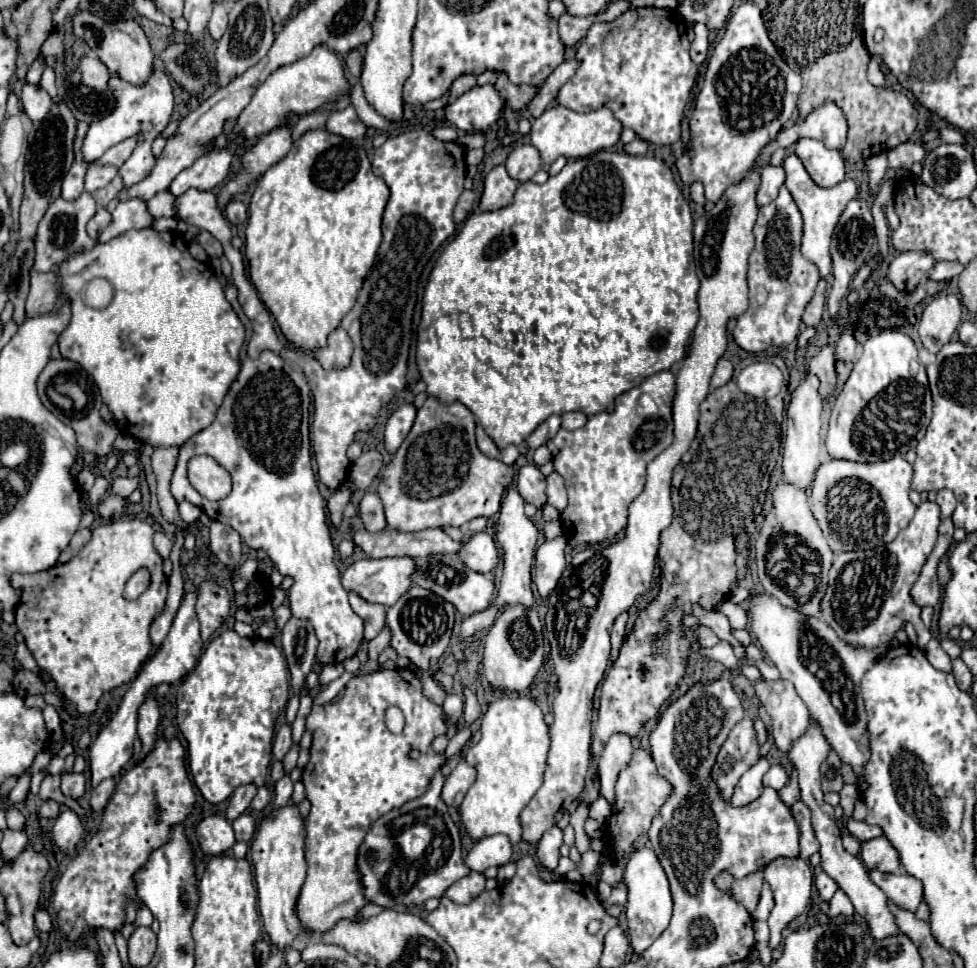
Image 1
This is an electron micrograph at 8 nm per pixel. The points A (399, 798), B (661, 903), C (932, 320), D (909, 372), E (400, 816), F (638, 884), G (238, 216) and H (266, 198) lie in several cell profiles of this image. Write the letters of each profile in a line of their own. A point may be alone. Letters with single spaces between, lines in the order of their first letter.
A
B F
C
D
E
G
H

